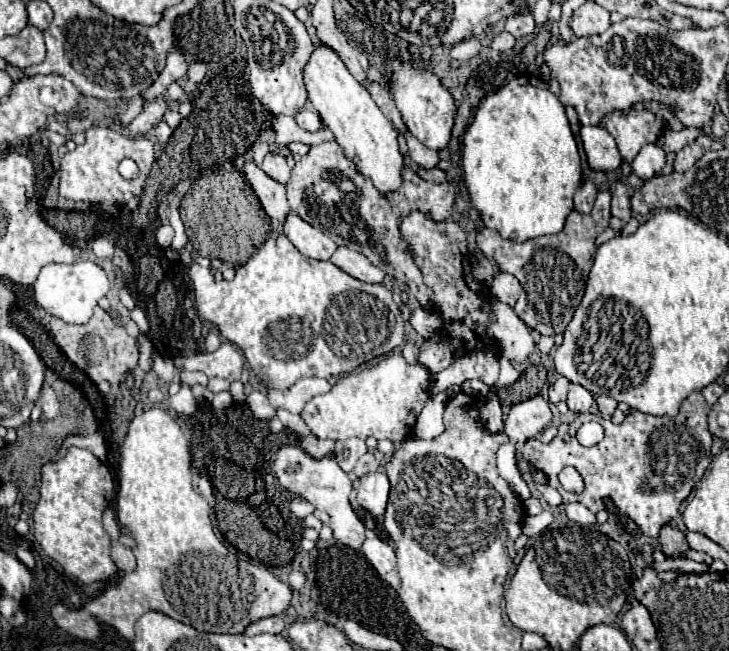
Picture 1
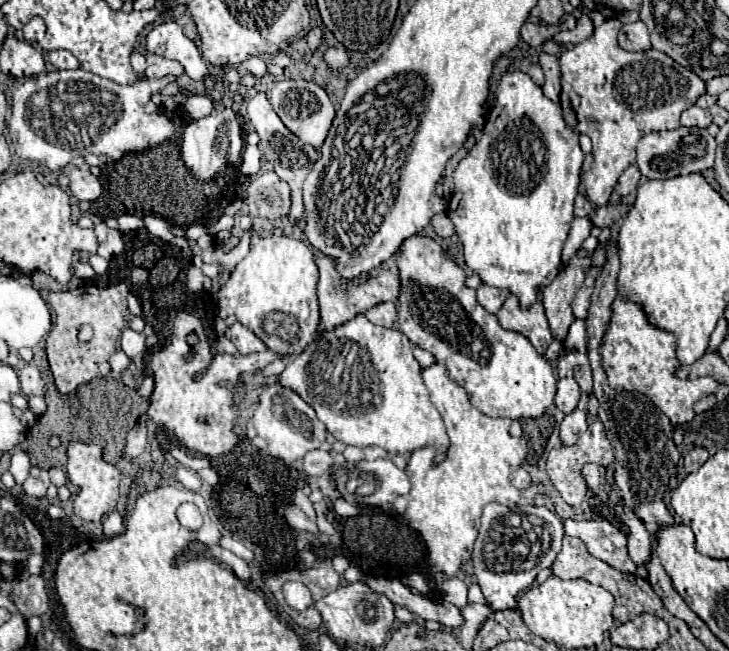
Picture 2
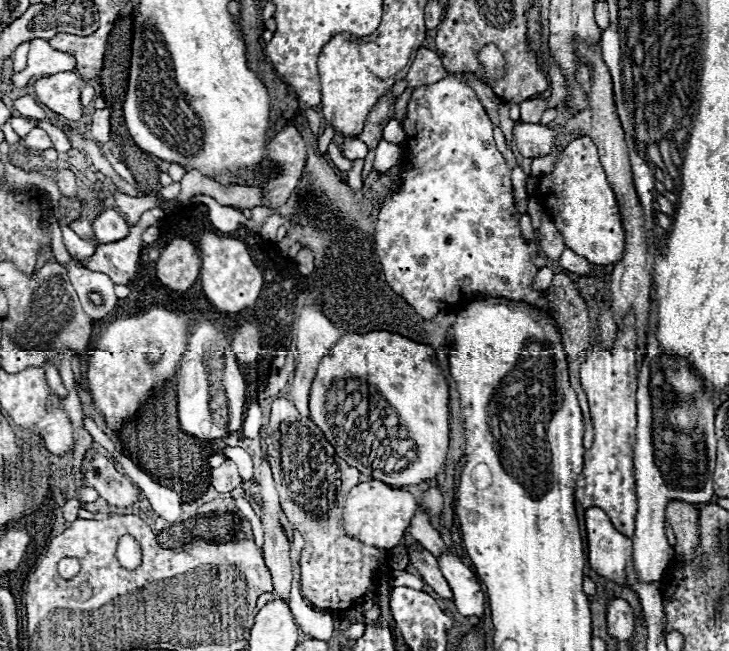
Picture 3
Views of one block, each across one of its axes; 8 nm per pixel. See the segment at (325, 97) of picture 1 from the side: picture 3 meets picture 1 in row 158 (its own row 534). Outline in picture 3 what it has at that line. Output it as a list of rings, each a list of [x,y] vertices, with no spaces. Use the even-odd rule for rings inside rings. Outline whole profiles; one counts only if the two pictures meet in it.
[[[378,480],[360,482],[358,486],[354,486],[350,490],[350,494],[346,498],[342,526],[350,536],[362,540],[364,544],[390,550],[400,544],[406,528],[410,526],[410,520],[414,518],[416,506],[418,506],[418,502],[416,502],[414,494],[408,490],[390,486],[390,484],[384,484]]]

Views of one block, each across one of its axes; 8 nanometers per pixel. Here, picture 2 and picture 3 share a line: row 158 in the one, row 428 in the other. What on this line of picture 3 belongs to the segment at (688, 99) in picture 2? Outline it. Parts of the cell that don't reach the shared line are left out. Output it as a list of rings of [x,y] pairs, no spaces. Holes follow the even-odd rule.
[[[626,316],[622,332],[608,352],[596,338],[596,346],[586,354],[580,364],[580,384],[588,396],[590,416],[594,418],[594,444],[584,454],[584,468],[576,482],[576,500],[584,508],[602,508],[612,520],[614,528],[624,536],[634,536],[636,518],[636,482],[632,470],[632,450],[634,450],[634,430],[636,430],[636,332],[632,328],[634,318]]]

